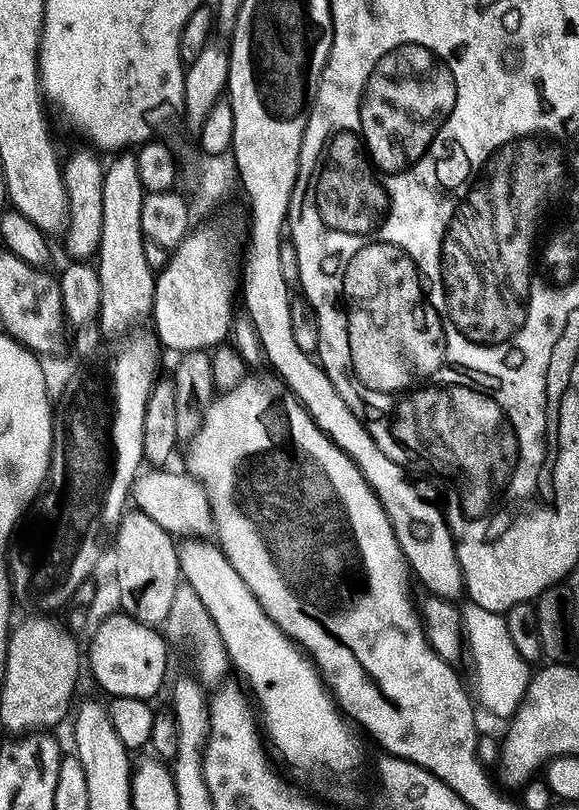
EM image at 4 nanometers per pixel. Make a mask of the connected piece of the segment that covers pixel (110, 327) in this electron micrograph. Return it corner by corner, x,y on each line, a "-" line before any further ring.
128,154
117,155
120,157
104,168
102,186
102,230
98,249
101,302
98,321
101,333
108,338
120,338
131,333
139,325
136,323
151,313
152,297
156,294
156,276
143,254
145,239
144,231
140,229
146,189
138,174
135,155
124,155

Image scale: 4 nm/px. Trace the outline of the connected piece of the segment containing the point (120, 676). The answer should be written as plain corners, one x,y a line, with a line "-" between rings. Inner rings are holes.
123,610
114,613
102,621
97,633
86,644
86,668
92,671
96,684
102,691
108,692
109,697
121,696
122,698
138,698
151,701
152,696
160,692
164,684
164,675
168,672
168,654
170,647
151,624
143,624
130,617

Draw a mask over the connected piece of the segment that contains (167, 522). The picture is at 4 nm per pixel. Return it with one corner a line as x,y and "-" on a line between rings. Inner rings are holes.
141,471
132,484
131,503
176,538
207,537
213,531
214,525
212,507
208,501
206,490
195,476
189,476
183,471
180,471
181,473
168,471

